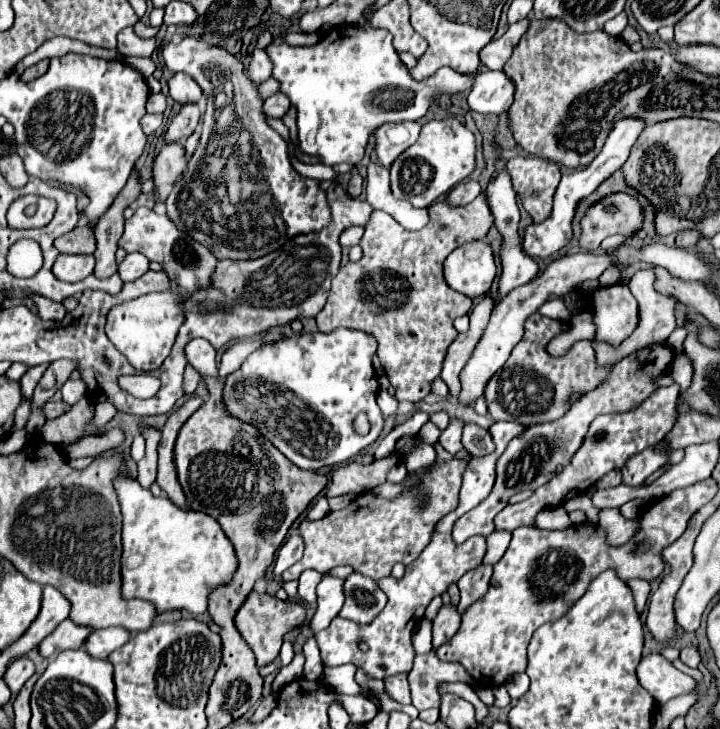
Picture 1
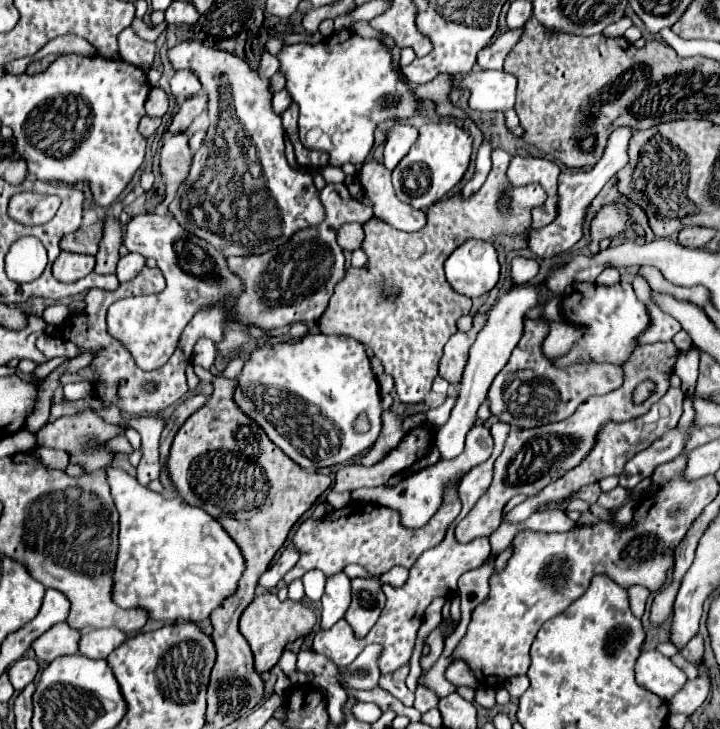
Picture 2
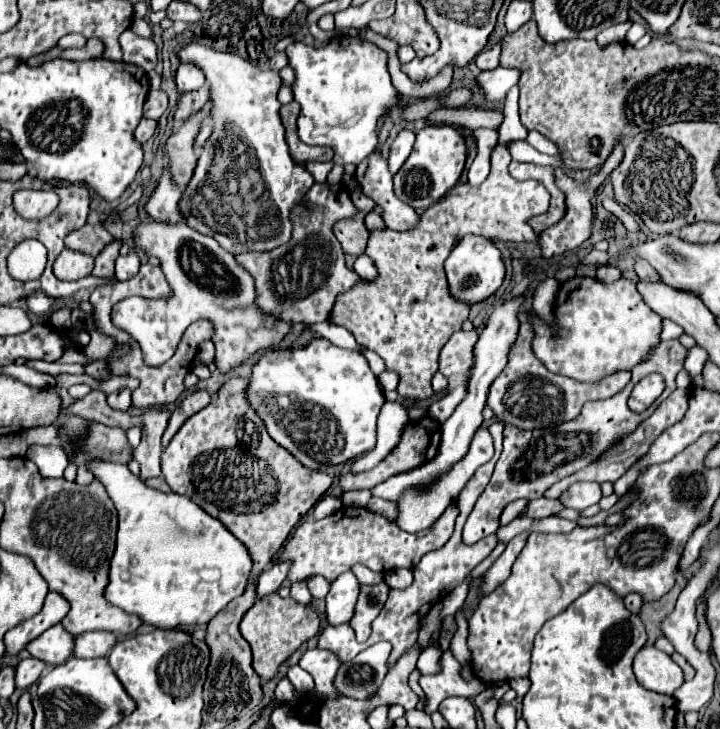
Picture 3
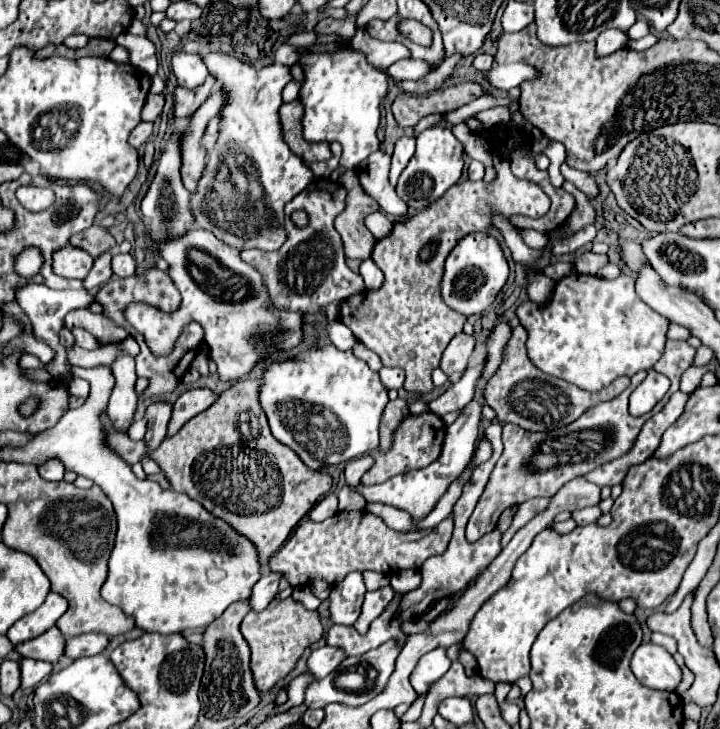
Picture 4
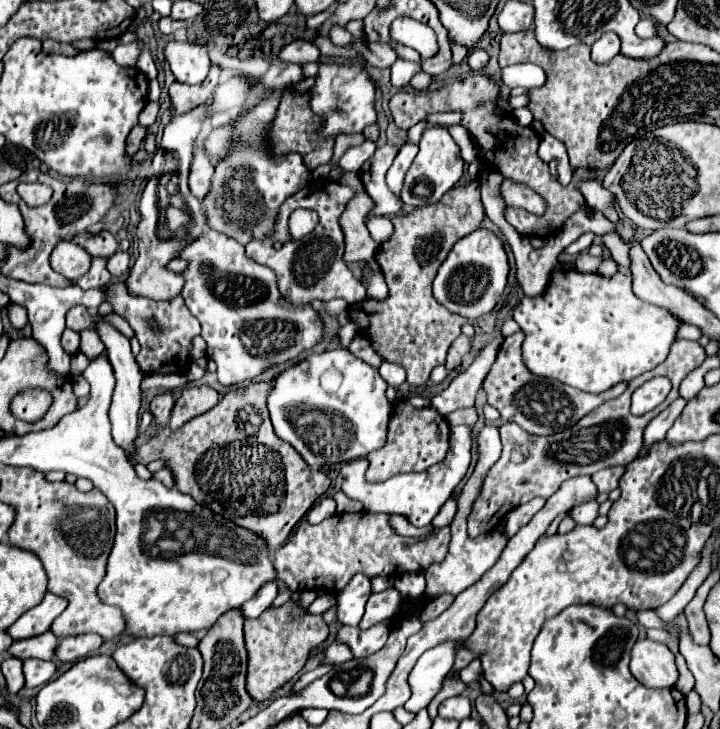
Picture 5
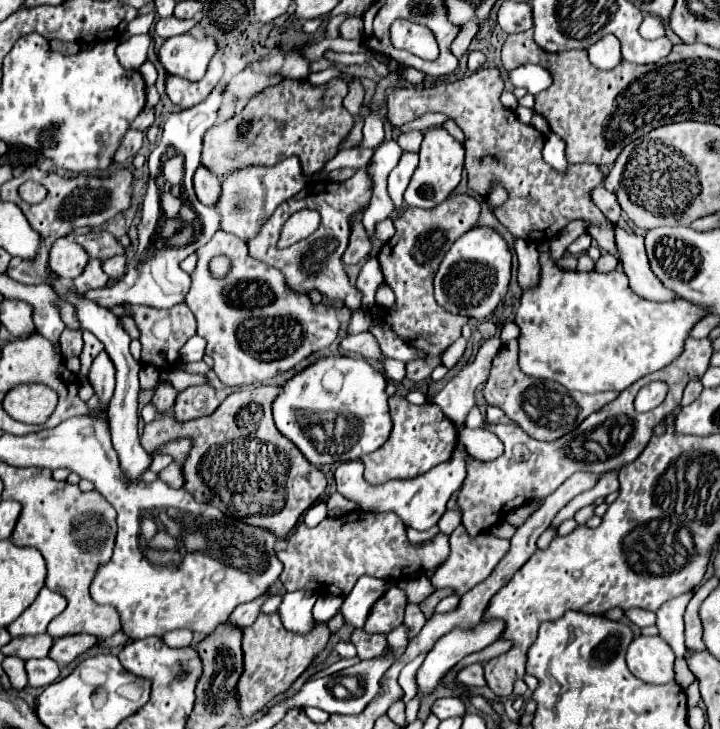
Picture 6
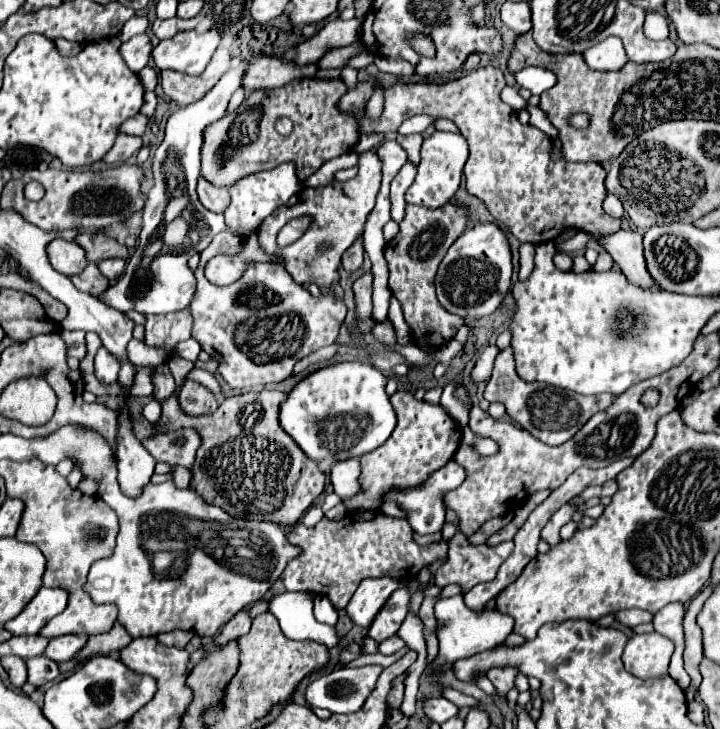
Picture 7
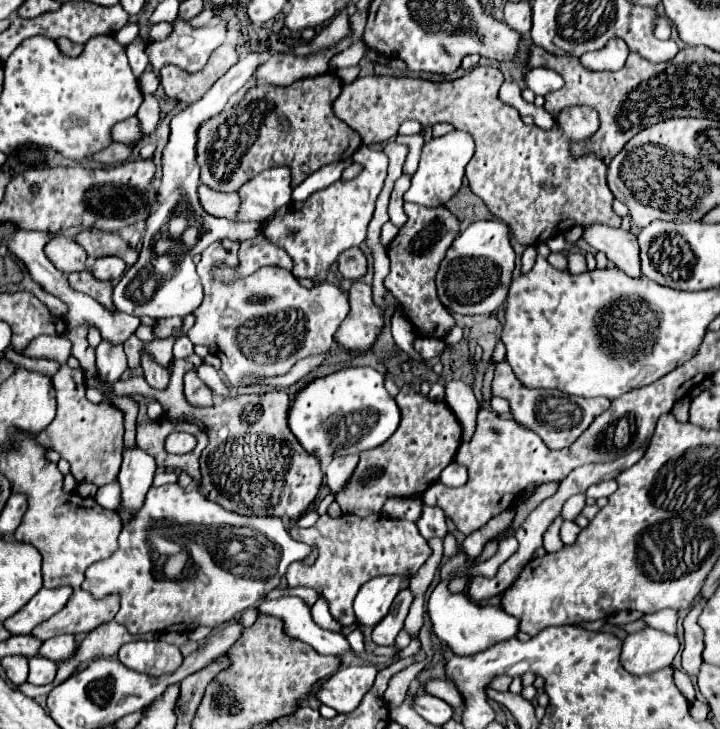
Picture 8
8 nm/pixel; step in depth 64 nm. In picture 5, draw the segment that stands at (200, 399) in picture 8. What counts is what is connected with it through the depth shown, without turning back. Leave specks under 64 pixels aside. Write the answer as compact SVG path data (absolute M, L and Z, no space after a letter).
M188 386L182 390L180 398L176 400L170 416L170 428L180 428L188 420L212 410L218 404L220 396L210 386Z

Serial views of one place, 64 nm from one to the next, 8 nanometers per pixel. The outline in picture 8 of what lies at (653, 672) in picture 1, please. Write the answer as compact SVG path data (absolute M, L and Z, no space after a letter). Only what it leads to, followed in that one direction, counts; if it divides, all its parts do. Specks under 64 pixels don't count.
M646 626L624 638L620 660L630 674L644 676L670 666L678 650L680 642L676 636Z

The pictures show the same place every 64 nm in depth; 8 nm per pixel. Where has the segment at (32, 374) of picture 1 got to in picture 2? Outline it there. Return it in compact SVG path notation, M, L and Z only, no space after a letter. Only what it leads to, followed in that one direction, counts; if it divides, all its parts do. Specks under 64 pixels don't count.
M64 356L64 358L54 358L54 360L50 360L50 362L44 362L44 364L40 364L40 366L36 368L36 372L34 372L34 374L36 374L38 378L44 378L44 376L48 376L56 366L64 364L66 360L68 360L68 358Z

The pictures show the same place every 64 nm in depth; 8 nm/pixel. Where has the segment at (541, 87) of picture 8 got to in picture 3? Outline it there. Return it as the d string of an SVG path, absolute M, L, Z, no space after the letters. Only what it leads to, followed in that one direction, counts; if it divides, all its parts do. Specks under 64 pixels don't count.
M494 68L494 70L488 70L488 72L482 72L478 76L478 82L480 82L480 88L484 90L486 94L486 102L488 104L494 104L498 100L504 100L508 90L512 86L516 86L520 80L520 70L514 70L514 68Z

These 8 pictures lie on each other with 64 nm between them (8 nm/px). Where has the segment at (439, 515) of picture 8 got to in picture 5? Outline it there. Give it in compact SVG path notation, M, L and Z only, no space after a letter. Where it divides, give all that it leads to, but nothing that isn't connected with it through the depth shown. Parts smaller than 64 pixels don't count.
M456 426L456 428L452 428L448 456L440 464L436 464L424 472L418 472L418 474L400 474L386 482L370 484L370 482L366 482L365 478L369 465L368 460L352 460L352 462L342 464L340 474L344 480L342 480L340 490L352 500L360 500L364 504L366 512L400 514L406 520L410 520L410 524L414 524L414 526L428 526L434 520L436 512L440 512L444 502L452 496L456 486L466 476L468 466L470 466L470 450L472 450L472 430L468 426Z

